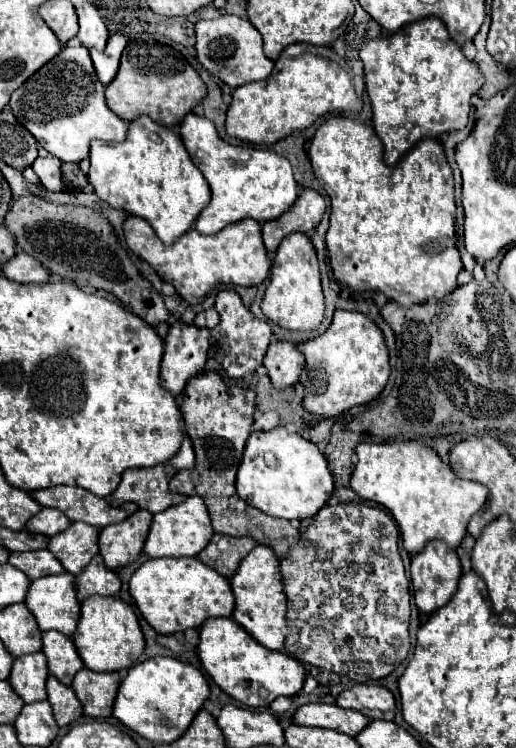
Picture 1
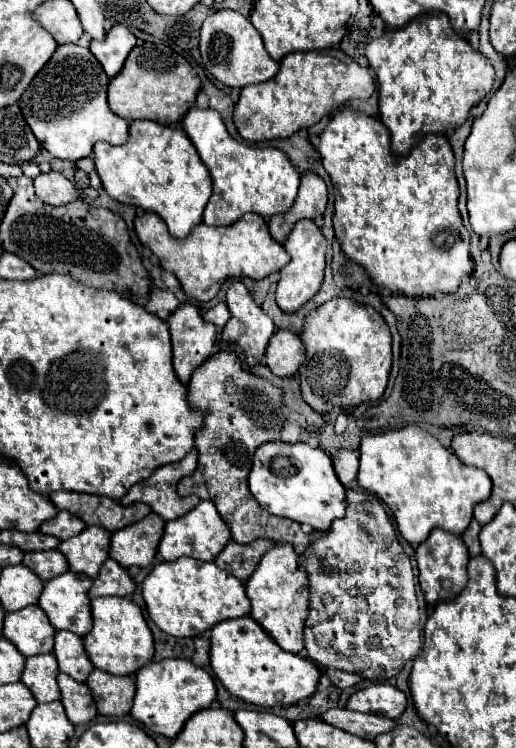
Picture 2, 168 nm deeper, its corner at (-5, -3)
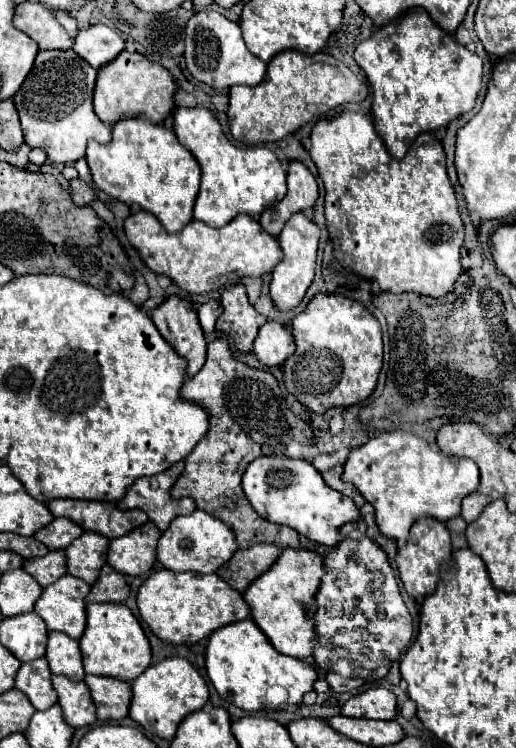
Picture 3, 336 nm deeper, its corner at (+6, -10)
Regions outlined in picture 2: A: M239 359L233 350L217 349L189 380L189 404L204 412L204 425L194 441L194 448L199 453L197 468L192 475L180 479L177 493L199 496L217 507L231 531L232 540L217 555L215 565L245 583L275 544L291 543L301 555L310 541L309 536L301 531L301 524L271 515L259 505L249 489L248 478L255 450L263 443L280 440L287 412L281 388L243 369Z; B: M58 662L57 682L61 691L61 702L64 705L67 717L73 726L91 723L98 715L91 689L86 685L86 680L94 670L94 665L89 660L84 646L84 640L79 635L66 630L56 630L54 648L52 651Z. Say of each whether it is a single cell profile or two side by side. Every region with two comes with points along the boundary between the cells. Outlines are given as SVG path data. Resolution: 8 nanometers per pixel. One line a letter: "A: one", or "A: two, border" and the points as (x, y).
A: two, border (231, 540), (244, 544), (263, 537), (269, 538), (276, 543)
B: two, border (60, 672), (73, 678), (85, 682)

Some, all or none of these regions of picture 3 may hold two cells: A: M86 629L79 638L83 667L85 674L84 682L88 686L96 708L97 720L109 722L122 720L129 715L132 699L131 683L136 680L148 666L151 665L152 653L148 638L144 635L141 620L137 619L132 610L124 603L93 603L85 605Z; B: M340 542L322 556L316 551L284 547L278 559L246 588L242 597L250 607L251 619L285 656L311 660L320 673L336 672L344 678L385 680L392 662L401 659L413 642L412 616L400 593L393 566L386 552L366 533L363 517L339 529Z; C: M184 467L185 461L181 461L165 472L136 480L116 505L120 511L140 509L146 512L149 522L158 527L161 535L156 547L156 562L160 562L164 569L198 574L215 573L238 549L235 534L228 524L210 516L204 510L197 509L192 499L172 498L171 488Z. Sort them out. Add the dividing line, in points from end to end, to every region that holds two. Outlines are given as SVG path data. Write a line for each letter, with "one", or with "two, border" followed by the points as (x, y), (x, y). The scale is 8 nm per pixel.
A: two, border (87, 675), (92, 673), (117, 677), (130, 683)
B: two, border (323, 557), (323, 574), (314, 596), (315, 607), (312, 619), (314, 642), (310, 659)
C: two, border (196, 509), (189, 513), (178, 515), (161, 531)

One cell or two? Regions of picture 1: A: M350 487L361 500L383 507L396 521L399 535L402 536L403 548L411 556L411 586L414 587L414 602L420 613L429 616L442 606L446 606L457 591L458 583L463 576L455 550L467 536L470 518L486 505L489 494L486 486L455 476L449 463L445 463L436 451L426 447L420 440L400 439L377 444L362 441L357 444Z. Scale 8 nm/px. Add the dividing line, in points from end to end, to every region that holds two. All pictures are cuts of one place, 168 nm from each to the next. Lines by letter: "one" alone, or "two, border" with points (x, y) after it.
A: two, border (454, 551), (443, 541), (433, 539), (411, 557)

